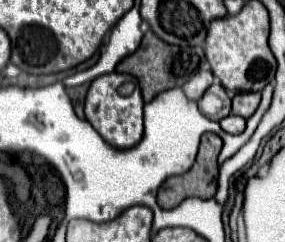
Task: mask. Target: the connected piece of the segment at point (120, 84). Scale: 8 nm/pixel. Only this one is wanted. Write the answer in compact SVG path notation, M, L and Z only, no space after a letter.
M108 73L92 81L88 95L86 95L86 119L90 125L100 133L100 137L116 147L116 149L128 149L134 147L142 139L142 93L138 79L124 73Z

